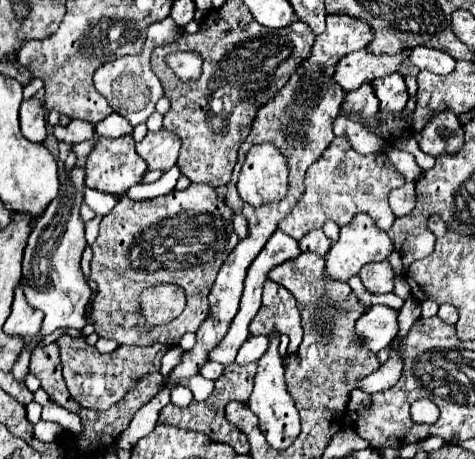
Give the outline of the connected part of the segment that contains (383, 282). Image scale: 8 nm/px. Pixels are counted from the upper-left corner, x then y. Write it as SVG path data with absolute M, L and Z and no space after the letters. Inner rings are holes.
M388 261L380 263L368 263L360 271L362 283L370 293L390 293L394 289L394 269Z

